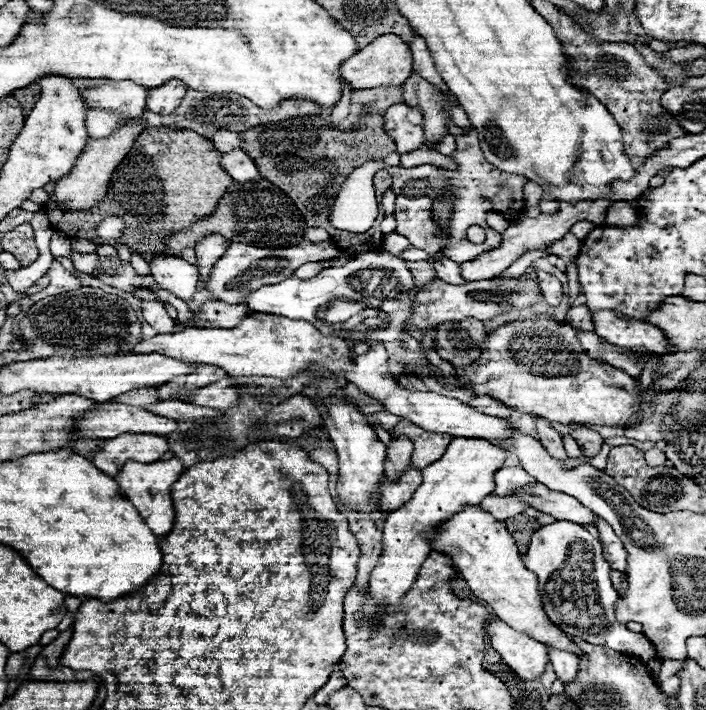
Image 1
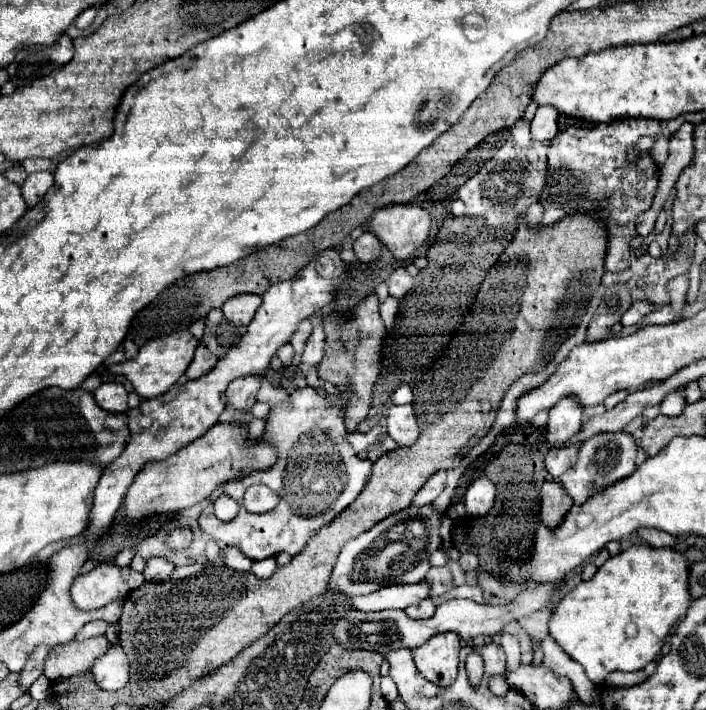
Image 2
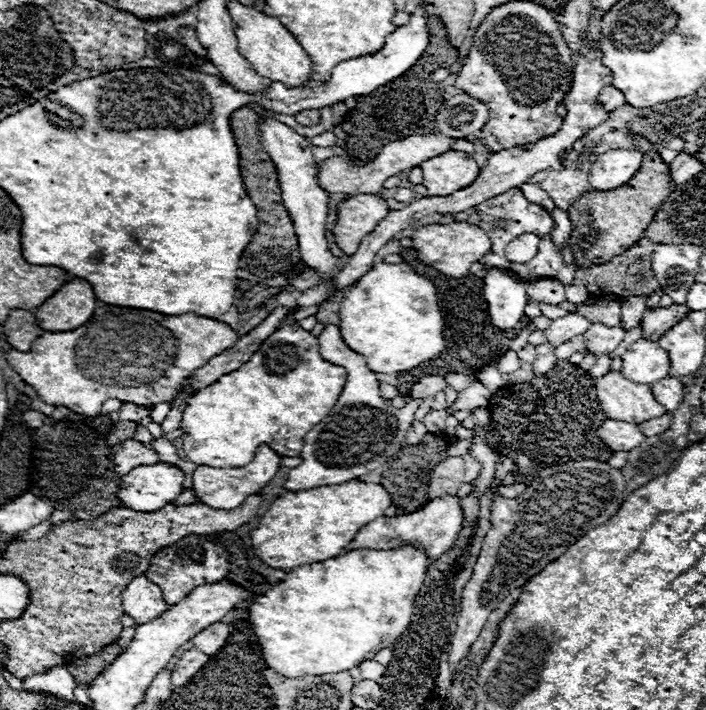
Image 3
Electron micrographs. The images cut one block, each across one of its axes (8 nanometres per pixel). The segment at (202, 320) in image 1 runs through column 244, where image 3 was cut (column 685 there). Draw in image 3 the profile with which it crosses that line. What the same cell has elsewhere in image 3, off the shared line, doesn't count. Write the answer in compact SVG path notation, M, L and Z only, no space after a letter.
M672 304L668 308L656 308L656 310L646 310L640 326L642 326L642 336L644 340L652 340L656 342L662 334L668 332L668 328L672 328L678 320L684 320L688 316L690 308L686 308L684 304Z

